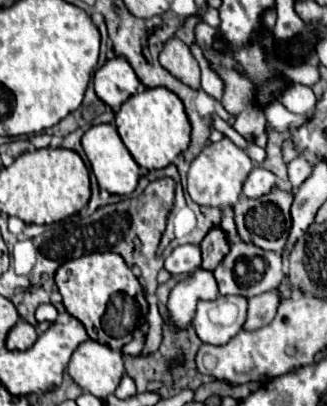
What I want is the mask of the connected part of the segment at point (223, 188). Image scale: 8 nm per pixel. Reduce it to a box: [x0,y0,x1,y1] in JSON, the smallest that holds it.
[187,139,253,211]

